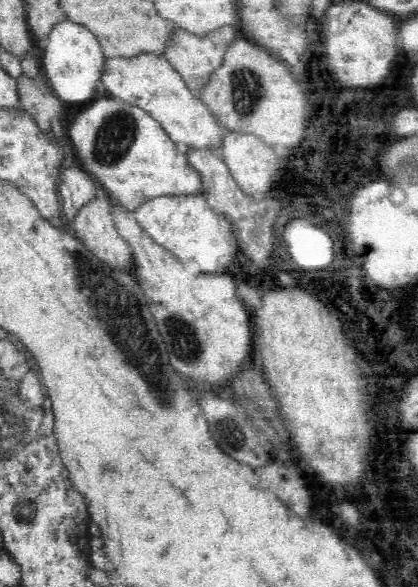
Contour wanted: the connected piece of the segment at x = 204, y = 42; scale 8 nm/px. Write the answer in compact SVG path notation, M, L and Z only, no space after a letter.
M237 27L220 29L217 33L210 33L210 36L200 37L192 35L183 29L177 28L174 31L174 41L166 49L164 57L172 64L172 67L181 73L186 85L195 93L206 89L210 83L210 77L217 72L224 63L226 50L238 39L240 32Z

